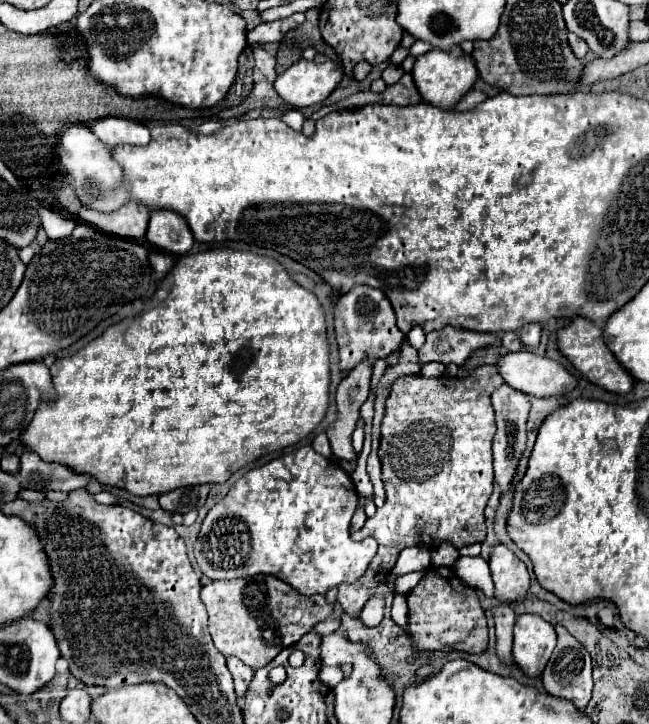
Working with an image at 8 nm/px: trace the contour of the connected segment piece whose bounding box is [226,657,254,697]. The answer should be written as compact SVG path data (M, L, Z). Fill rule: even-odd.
M226 657L226 661L228 661L228 669L230 669L232 677L234 677L236 695L242 697L242 695L246 693L246 689L248 689L248 683L250 683L252 675L254 675L254 669L248 667L248 665L244 665L244 663L242 663L240 659L236 659L236 657Z

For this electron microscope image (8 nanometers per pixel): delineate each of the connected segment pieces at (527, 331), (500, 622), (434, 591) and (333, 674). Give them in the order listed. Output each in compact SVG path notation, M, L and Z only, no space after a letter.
M530 323L530 325L526 325L526 327L522 327L520 331L518 331L518 335L520 335L520 341L522 341L522 345L524 347L538 347L538 343L540 343L540 325L538 323Z
M494 605L494 623L496 623L496 655L504 665L514 663L512 659L512 629L516 613L510 605Z
M428 567L420 583L408 593L408 633L416 649L482 653L488 643L486 615L472 587L462 583L452 567Z
M326 665L320 667L318 677L320 677L320 681L322 681L324 685L328 685L328 687L336 687L336 685L344 679L340 667L326 667Z

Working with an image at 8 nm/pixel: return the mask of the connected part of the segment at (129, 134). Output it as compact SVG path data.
M104 117L100 121L94 121L88 125L92 133L104 141L106 145L146 145L150 141L150 131L146 125L132 121L132 119L120 119L120 117Z

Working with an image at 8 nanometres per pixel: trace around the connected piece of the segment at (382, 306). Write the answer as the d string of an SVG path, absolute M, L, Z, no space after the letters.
M356 285L348 293L340 295L334 309L334 327L340 345L340 369L344 371L350 371L364 357L376 361L390 355L392 351L398 351L404 341L404 333L396 327L396 315L388 297L370 285Z

